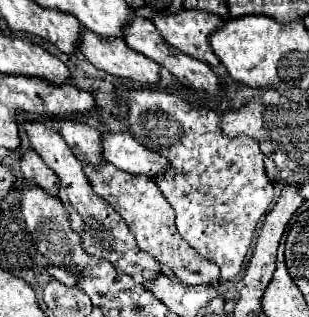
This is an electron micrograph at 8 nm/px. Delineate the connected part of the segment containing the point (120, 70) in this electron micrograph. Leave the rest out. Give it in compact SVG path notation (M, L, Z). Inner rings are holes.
M83 28L79 36L79 52L99 70L113 76L123 76L137 80L141 84L153 86L159 82L159 64L147 56L131 50L123 38L117 36L97 36L95 32Z

